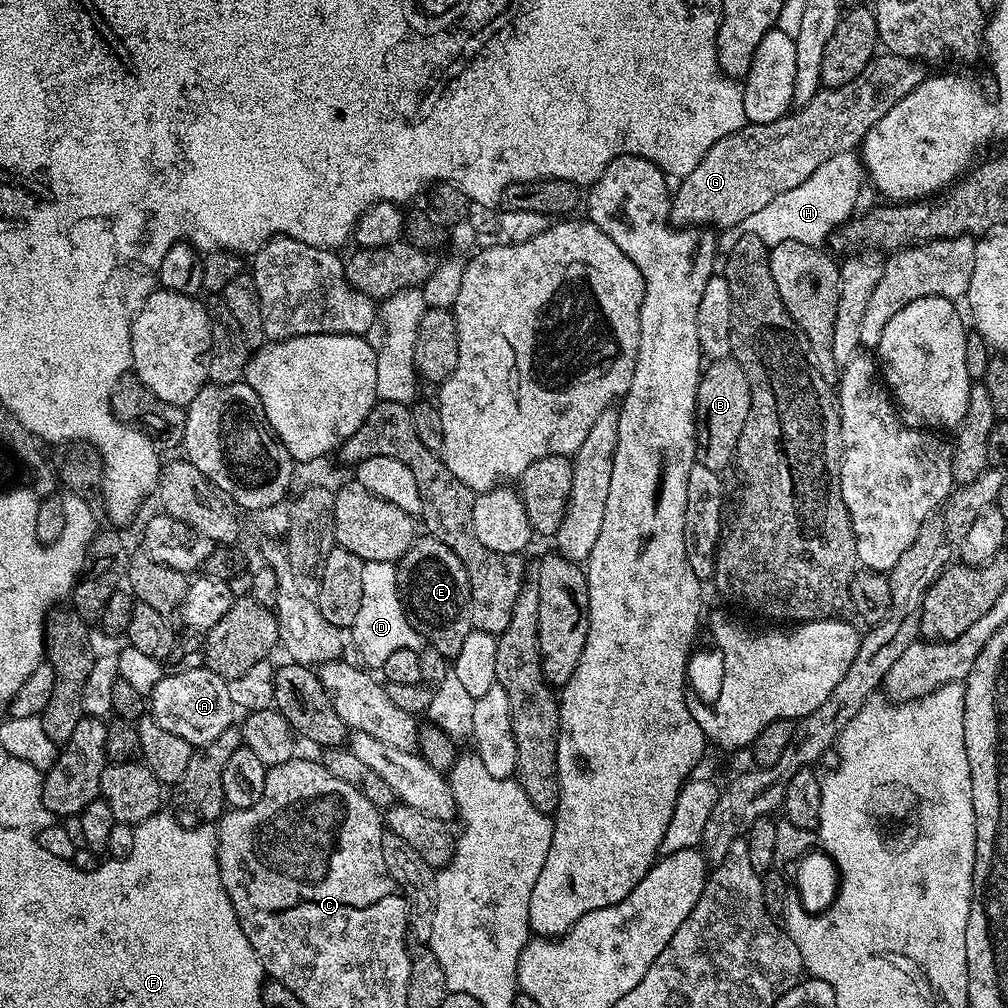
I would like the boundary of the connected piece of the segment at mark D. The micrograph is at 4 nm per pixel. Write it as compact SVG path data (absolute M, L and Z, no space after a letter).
M365 560L362 566L362 607L358 609L358 618L354 618L350 640L356 643L356 652L365 660L363 663L372 670L383 669L386 658L390 658L394 650L405 648L419 652L425 647L426 641L420 635L420 629L404 607L400 587L396 584L396 564L393 561Z

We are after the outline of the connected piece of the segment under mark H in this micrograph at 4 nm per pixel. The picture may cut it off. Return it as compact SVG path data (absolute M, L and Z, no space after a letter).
M855 151L839 152L822 162L806 182L778 194L774 202L762 206L758 214L750 214L743 222L743 231L758 234L758 238L770 246L787 240L823 245L824 236L825 240L831 237L840 225L852 219L863 184L866 184L866 173L861 157Z

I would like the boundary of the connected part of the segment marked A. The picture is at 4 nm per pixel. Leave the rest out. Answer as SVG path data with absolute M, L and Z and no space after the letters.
M207 666L199 667L188 668L185 672L169 671L158 682L158 686L154 686L150 697L150 715L156 719L158 726L170 730L170 734L176 734L178 738L186 738L186 742L190 742L194 746L203 746L214 742L214 738L218 738L218 734L222 734L222 730L231 728L234 724L234 720L232 720L234 709L230 702L228 681L211 672Z

